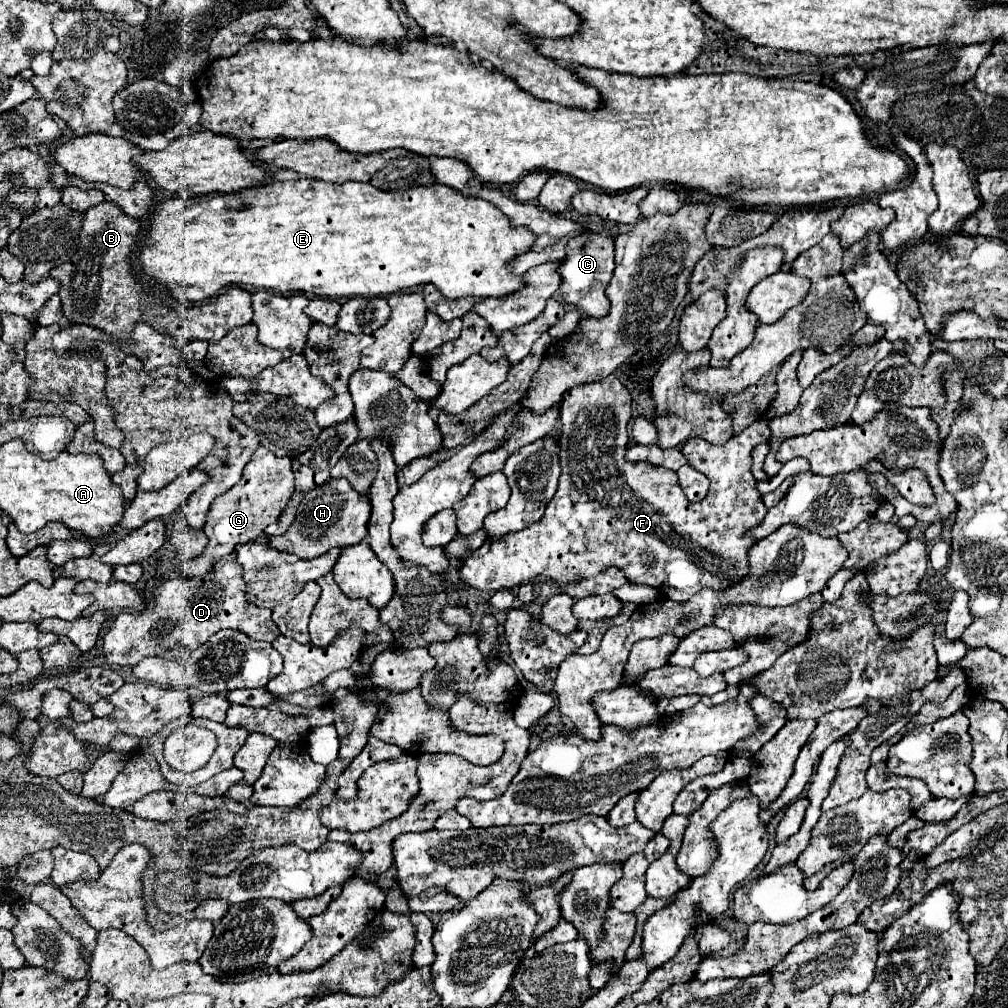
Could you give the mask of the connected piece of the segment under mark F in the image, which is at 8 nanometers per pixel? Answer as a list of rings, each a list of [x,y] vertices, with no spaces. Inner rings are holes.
[[[611,375],[611,377],[605,377],[601,381],[595,381],[595,383],[583,383],[583,385],[577,385],[573,389],[569,389],[561,401],[561,437],[559,437],[559,461],[561,461],[561,477],[559,477],[559,487],[555,491],[555,497],[553,501],[549,501],[547,505],[547,513],[543,517],[543,521],[537,521],[533,523],[529,529],[521,531],[521,533],[513,533],[509,537],[503,537],[501,541],[485,541],[479,549],[471,551],[471,555],[467,557],[467,561],[463,563],[461,567],[461,579],[467,583],[467,585],[473,585],[481,591],[497,591],[497,589],[511,589],[511,587],[517,587],[525,581],[529,581],[531,577],[549,577],[557,583],[571,583],[571,581],[581,581],[581,579],[587,579],[587,577],[595,577],[597,573],[609,569],[609,567],[617,567],[629,583],[633,585],[649,585],[653,589],[659,591],[661,597],[665,599],[673,599],[673,601],[685,601],[689,599],[691,595],[695,595],[697,591],[709,587],[709,589],[725,589],[729,585],[735,585],[737,581],[741,581],[743,573],[747,573],[747,561],[745,561],[745,553],[749,549],[749,545],[755,543],[755,539],[751,537],[745,537],[745,531],[751,529],[753,525],[757,525],[757,521],[761,521],[761,517],[765,517],[767,513],[767,507],[763,505],[761,501],[761,495],[755,487],[755,479],[751,475],[751,449],[759,443],[765,443],[769,441],[769,427],[767,427],[767,417],[761,417],[757,419],[753,425],[749,425],[743,433],[739,435],[733,435],[725,445],[711,445],[707,443],[705,439],[689,439],[687,443],[683,443],[681,451],[683,455],[687,457],[689,465],[697,471],[703,471],[703,475],[709,477],[711,481],[711,487],[709,487],[709,493],[703,501],[699,503],[691,503],[687,501],[687,497],[683,497],[681,493],[681,487],[677,485],[677,475],[675,471],[667,471],[667,469],[661,469],[661,467],[655,467],[655,465],[649,465],[649,463],[629,463],[625,461],[625,449],[627,449],[627,423],[631,419],[631,395],[629,391],[621,385],[621,381]]]

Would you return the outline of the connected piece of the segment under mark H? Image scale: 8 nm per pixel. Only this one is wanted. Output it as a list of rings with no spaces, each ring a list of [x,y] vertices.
[[[329,479],[303,497],[303,501],[297,505],[295,521],[291,523],[287,533],[277,537],[265,535],[265,539],[271,549],[293,553],[307,561],[325,555],[331,547],[349,547],[351,543],[359,543],[367,535],[369,513],[371,509],[367,495],[353,491],[349,481],[345,479]]]

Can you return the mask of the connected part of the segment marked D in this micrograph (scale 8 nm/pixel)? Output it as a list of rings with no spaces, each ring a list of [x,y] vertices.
[[[233,557],[221,559],[205,577],[173,577],[163,581],[155,591],[153,609],[141,613],[121,613],[111,623],[111,629],[103,637],[103,653],[107,661],[115,665],[133,667],[151,655],[165,653],[177,657],[183,651],[193,651],[221,629],[237,629],[247,637],[269,643],[279,637],[279,629],[271,619],[271,609],[261,609],[247,599],[241,567]]]

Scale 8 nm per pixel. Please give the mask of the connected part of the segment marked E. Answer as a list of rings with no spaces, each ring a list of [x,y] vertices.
[[[297,179],[297,181],[275,181],[273,185],[261,185],[261,187],[247,187],[237,193],[207,193],[201,197],[172,198],[161,205],[155,207],[153,215],[153,225],[151,231],[145,235],[145,247],[139,255],[143,269],[149,277],[155,281],[167,285],[173,295],[179,301],[185,303],[197,303],[207,297],[213,297],[221,291],[225,285],[253,285],[253,287],[263,287],[263,289],[273,289],[277,293],[287,293],[287,291],[303,291],[309,295],[325,297],[325,299],[335,299],[335,297],[375,297],[375,295],[393,295],[405,289],[413,287],[423,287],[427,283],[433,283],[443,297],[449,299],[459,299],[459,297],[505,297],[507,293],[519,291],[523,287],[523,279],[513,275],[511,263],[519,253],[525,253],[533,247],[535,243],[535,233],[529,231],[527,227],[513,227],[509,223],[509,217],[505,217],[493,203],[463,195],[461,191],[447,187],[447,185],[419,185],[411,187],[405,191],[381,191],[375,189],[373,185],[365,183],[325,183],[319,179]]]

